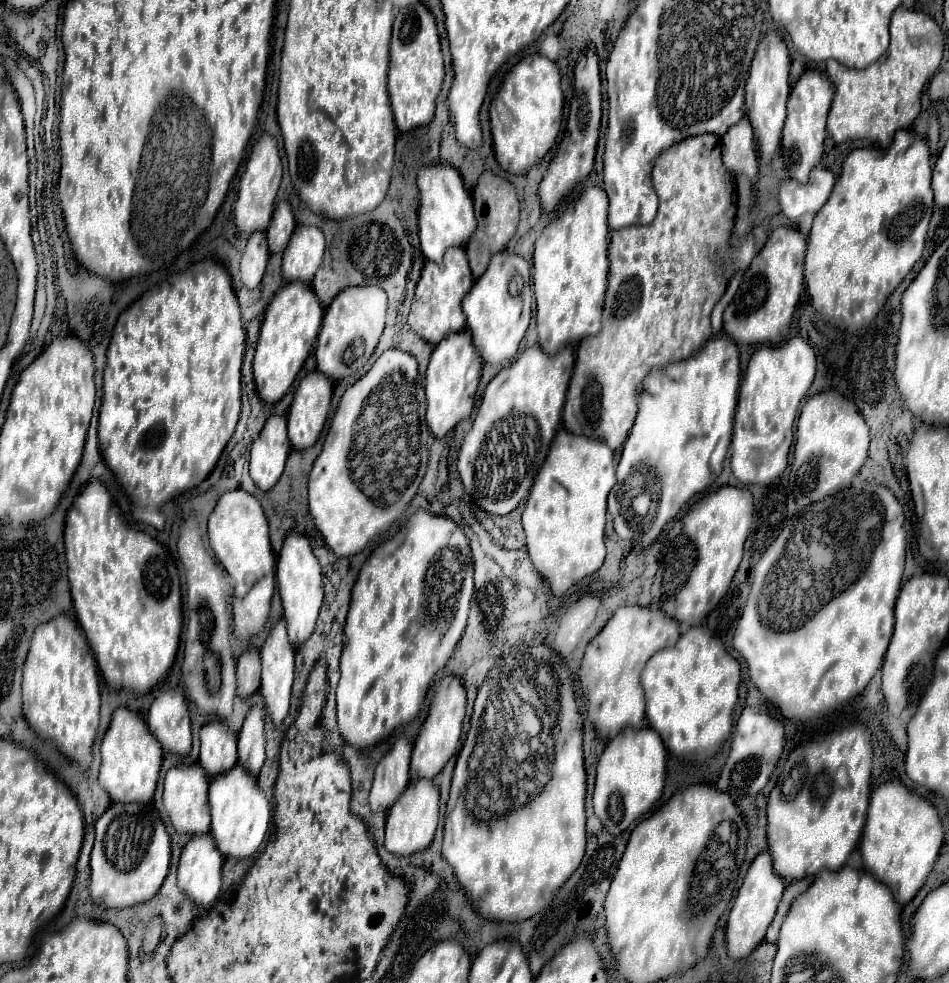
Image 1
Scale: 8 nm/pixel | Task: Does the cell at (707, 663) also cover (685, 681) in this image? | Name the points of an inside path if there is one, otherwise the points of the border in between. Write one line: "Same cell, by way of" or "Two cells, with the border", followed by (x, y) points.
Same cell, by way of (698, 674)

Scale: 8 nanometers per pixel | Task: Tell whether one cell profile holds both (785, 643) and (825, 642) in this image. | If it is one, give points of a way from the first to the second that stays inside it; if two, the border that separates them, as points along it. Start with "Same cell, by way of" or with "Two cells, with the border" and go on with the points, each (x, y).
Same cell, by way of (805, 649)

